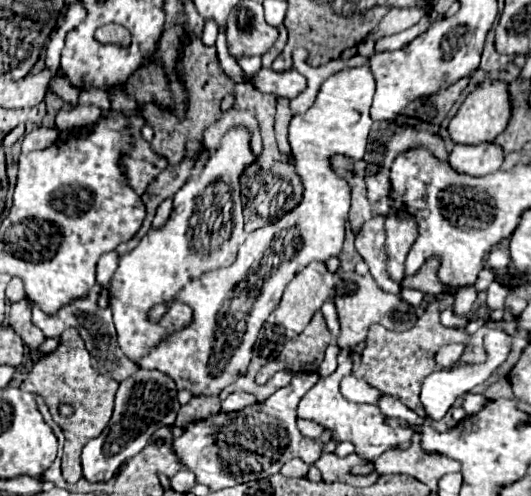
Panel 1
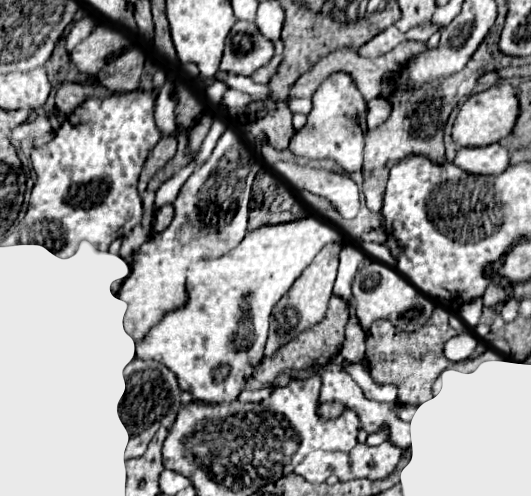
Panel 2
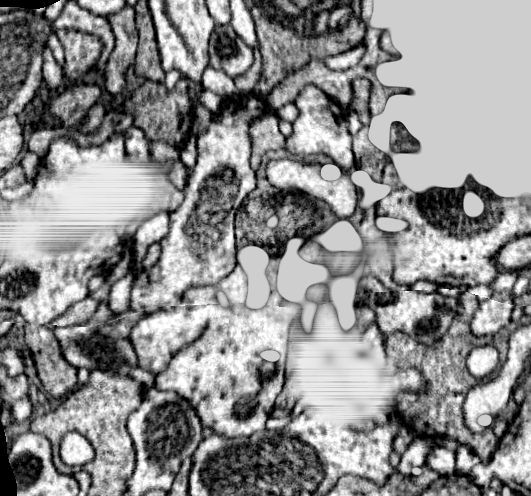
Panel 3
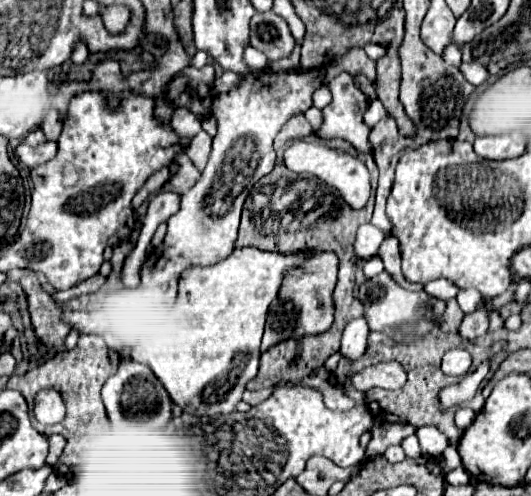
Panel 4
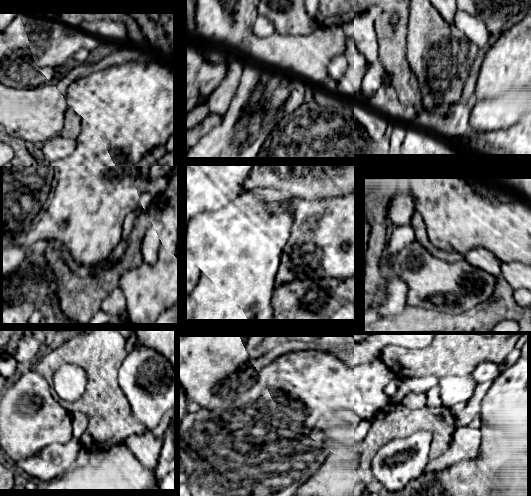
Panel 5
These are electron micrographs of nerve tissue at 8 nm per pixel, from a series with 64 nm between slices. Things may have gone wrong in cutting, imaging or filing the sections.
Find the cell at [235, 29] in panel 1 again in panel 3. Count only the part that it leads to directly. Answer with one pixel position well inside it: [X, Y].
[227, 52]

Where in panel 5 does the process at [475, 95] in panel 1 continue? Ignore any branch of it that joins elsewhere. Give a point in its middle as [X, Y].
[519, 55]

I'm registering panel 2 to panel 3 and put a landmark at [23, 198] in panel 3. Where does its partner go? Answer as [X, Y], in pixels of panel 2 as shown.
[49, 151]

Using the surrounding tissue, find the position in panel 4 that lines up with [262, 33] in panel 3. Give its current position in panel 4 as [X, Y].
[303, 15]

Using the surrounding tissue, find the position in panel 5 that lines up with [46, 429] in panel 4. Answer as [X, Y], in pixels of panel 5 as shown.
[68, 406]

